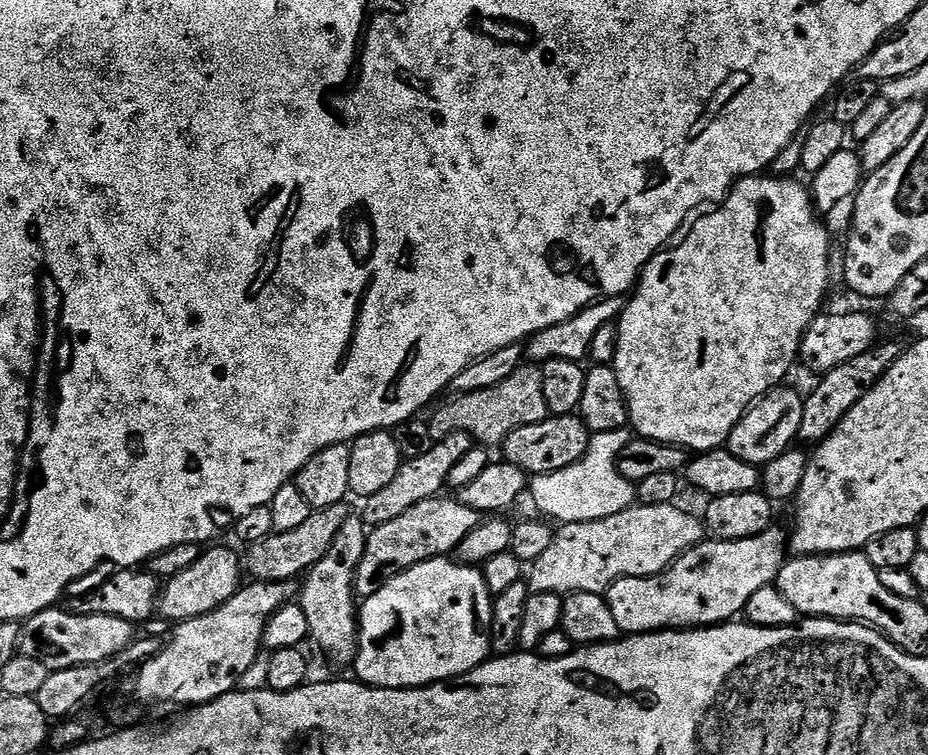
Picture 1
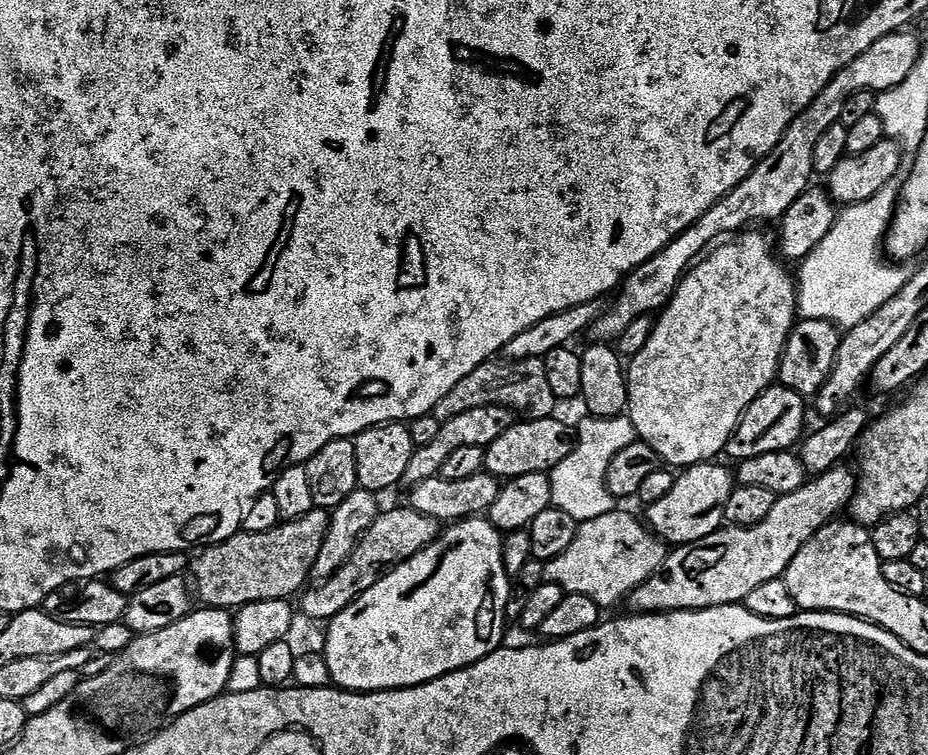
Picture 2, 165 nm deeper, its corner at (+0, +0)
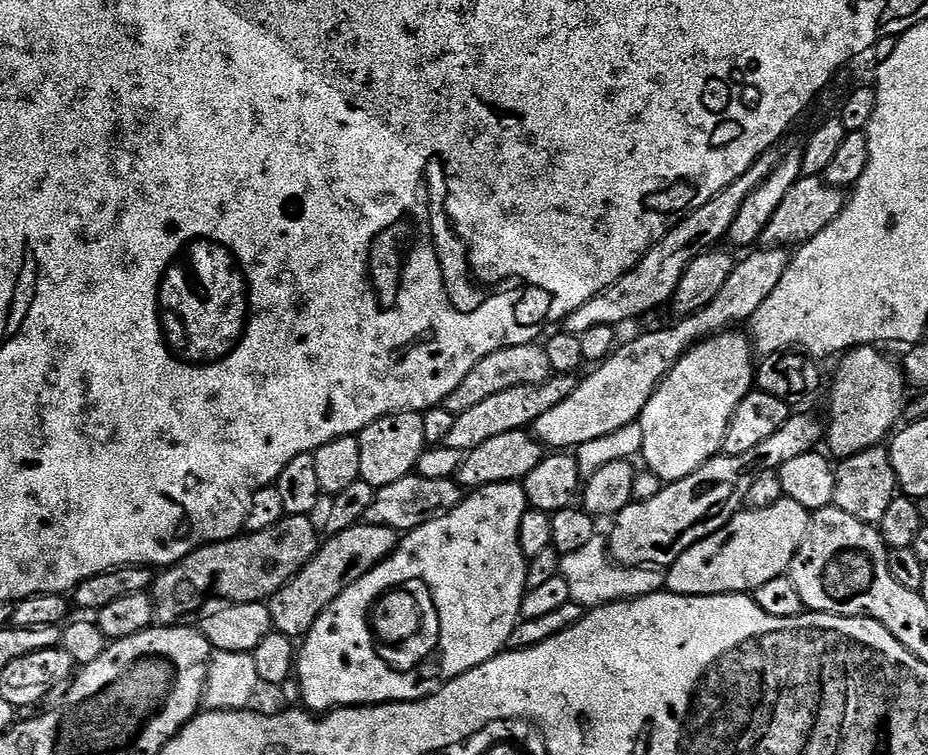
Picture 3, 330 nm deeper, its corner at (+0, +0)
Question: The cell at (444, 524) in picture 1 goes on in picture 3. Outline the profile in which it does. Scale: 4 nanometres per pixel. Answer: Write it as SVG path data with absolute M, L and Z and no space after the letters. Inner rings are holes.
M357 522L342 534L327 537L317 547L298 574L276 591L267 601L272 627L283 636L303 638L314 626L314 622L344 593L358 578L362 578L374 566L392 555L398 543L398 533L393 528ZM325 543L325 544L324 544Z

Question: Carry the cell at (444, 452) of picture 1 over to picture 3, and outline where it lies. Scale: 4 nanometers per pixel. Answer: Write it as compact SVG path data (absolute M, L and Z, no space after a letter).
M553 374L544 384L514 386L510 390L502 390L502 394L494 394L494 398L486 398L486 402L478 402L478 406L470 406L470 410L459 413L454 426L444 438L444 444L465 453L470 448L482 446L486 438L531 429L536 420L542 418L542 414L554 410L558 402L567 398L575 390L577 383L575 375Z

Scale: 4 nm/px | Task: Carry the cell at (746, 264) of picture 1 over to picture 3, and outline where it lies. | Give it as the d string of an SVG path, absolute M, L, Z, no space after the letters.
M740 330L717 332L715 336L710 336L708 339L700 341L699 344L695 344L693 348L689 348L687 352L684 352L678 358L676 364L665 374L663 380L657 385L656 392L649 397L644 409L640 412L638 421L642 426L642 459L648 463L649 470L660 479L660 482L671 482L686 478L690 474L694 474L694 470L698 470L707 460L721 455L724 439L726 438L726 426L730 426L730 418L734 414L738 402L742 402L742 398L746 398L746 394L753 391L754 388L754 361L752 362L752 356L754 357L752 341L745 333L743 336Z

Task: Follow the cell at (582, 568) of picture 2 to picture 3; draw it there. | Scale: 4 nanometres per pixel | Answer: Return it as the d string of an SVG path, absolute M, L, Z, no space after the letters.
M600 534L590 542L586 542L586 546L573 552L563 553L560 557L558 574L568 587L567 599L581 606L599 606L614 604L621 600L637 600L661 591L666 584L665 573L655 566L627 568L625 564L617 564L608 551L605 537Z

